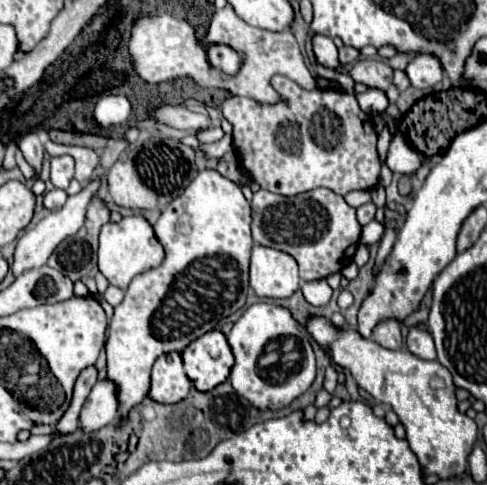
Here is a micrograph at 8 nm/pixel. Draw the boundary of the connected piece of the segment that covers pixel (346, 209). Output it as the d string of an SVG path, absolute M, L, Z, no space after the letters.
M315 188L291 198L269 190L257 190L251 200L251 210L251 232L255 244L291 254L299 264L301 280L319 280L339 272L355 254L361 236L355 208L329 188Z

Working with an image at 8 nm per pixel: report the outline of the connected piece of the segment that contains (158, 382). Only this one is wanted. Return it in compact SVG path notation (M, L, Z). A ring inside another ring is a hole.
M169 352L165 356L159 356L151 372L149 398L161 404L177 404L189 394L189 390L191 382L183 370L181 354Z

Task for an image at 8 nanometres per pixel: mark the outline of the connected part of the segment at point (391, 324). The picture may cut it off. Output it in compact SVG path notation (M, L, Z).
M389 318L389 320L381 320L375 328L373 328L373 340L389 350L399 350L403 338L401 338L401 328L399 322Z

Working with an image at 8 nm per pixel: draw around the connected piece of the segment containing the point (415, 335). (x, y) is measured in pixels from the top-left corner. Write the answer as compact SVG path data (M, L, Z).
M409 328L409 334L407 334L407 348L411 354L423 358L423 360L435 360L437 354L435 354L435 344L431 334L425 332L425 330L419 330L419 328Z

